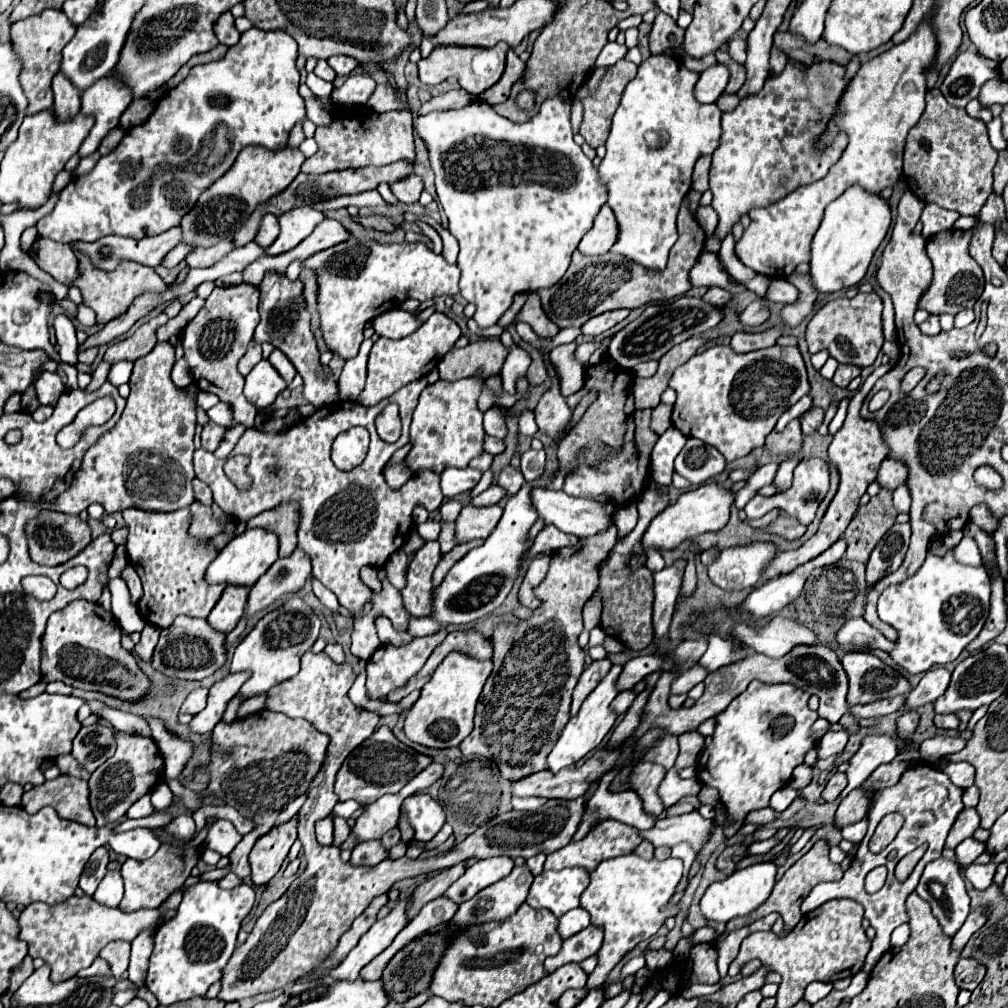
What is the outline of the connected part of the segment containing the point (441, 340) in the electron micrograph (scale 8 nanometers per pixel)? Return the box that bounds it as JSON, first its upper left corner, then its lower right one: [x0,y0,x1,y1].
[357,311,461,405]

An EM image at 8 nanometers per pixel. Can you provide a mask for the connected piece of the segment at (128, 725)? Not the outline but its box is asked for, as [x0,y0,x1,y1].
[92,705,151,737]

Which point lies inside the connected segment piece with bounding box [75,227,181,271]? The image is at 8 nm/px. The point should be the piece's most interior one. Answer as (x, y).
(107, 253)

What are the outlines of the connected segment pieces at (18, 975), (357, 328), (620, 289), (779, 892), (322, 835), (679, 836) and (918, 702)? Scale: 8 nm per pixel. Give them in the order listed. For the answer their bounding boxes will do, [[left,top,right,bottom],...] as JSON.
[[9,955,35,993],[303,239,459,359],[537,197,707,329],[717,841,843,941],[315,817,333,845],[639,813,711,853],[903,667,951,709]]

